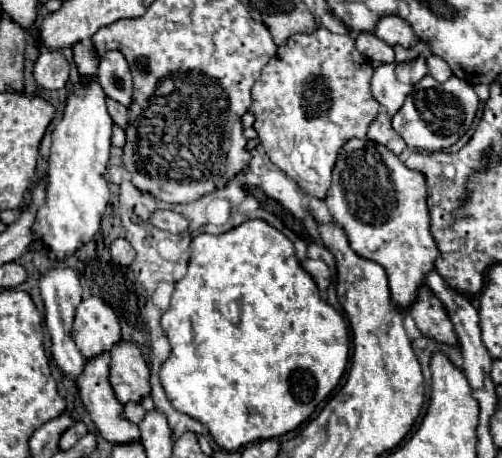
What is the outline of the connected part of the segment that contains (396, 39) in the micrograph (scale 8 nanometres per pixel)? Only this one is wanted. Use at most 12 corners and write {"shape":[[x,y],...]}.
{"shape":[[384,16],[374,34],[408,48],[416,34],[400,16]]}

